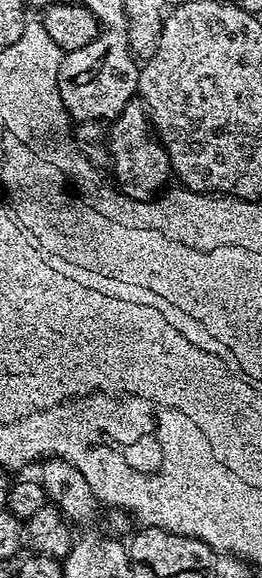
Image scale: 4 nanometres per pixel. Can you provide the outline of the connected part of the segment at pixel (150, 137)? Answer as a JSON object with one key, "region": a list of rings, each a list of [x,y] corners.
{"region":[[[140,99],[127,102],[127,106],[123,106],[123,110],[108,125],[107,156],[111,164],[113,160],[115,184],[124,196],[132,200],[152,200],[166,191],[170,183],[168,180],[171,180],[169,155],[157,139],[149,123],[149,113]]]}

